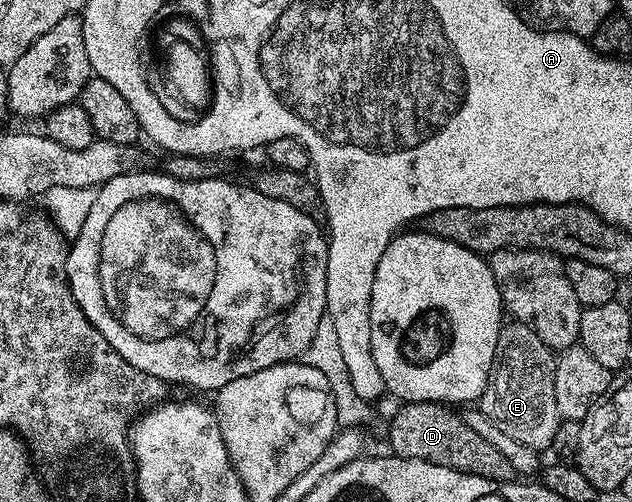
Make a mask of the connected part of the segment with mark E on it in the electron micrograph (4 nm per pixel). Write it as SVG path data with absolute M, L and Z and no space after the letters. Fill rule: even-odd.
M507 323L499 332L491 374L477 408L512 439L538 451L548 448L557 435L560 415L555 394L557 357L530 324Z

